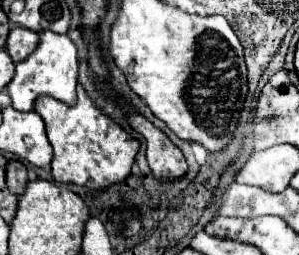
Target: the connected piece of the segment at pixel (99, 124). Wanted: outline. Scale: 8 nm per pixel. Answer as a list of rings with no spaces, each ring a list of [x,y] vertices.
[[[83,86],[77,90],[79,100],[75,106],[67,106],[59,100],[53,100],[51,96],[41,96],[35,102],[35,110],[43,118],[47,138],[55,150],[51,174],[55,182],[77,184],[89,190],[105,190],[131,176],[131,166],[141,144],[139,140],[131,138],[119,124],[107,118],[99,108],[95,108]]]

